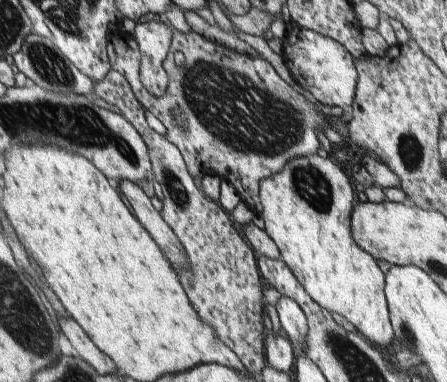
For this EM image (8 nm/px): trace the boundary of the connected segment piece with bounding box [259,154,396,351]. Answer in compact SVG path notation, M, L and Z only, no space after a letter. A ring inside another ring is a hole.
M317 154L311 155L310 157L299 157L298 159L289 161L282 173L277 173L272 179L265 179L262 181L259 193L261 194L260 198L263 204L263 212L261 213L261 216L264 224L266 225L264 230L276 244L281 255L281 260L289 266L293 272L293 276L301 282L305 292L308 293L309 296L321 306L321 308L324 308L329 312L334 312L334 314L342 315L346 318L350 324L354 325L356 331L364 337L365 340L369 341L370 345L386 351L388 345L392 344L392 341L395 339L396 334L395 330L392 330L393 324L390 324L392 316L388 316L386 298L384 298L385 292L382 292L382 290L385 290L384 274L380 272L380 268L378 268L378 264L374 262L375 259L371 256L370 252L366 253L364 248L358 245L356 240L353 238L351 224L353 217L352 208L354 208L354 190L352 190L352 184L350 184L350 180L348 180L348 176L344 174L344 170L342 170L338 164L336 164L336 168L334 168L332 158L324 160L324 158L321 158Z

